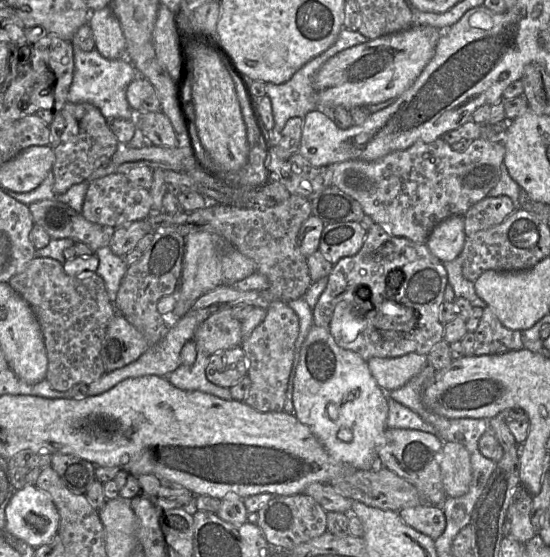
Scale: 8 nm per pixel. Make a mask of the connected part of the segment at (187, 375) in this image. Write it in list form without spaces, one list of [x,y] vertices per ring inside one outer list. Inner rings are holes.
[[[197,350],[196,360],[191,366],[180,365],[176,370],[165,376],[167,380],[174,386],[183,389],[184,391],[190,391],[193,388],[203,389],[205,391],[211,391],[211,395],[214,392],[220,391],[223,393],[229,392],[229,388],[223,388],[212,384],[206,377],[205,370],[208,364],[209,357],[203,351]]]

